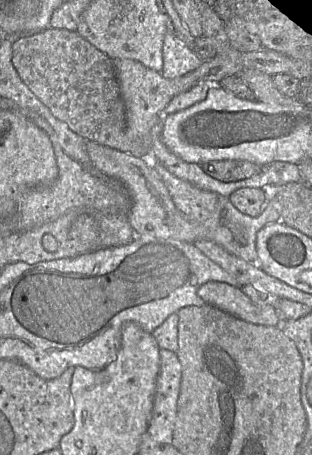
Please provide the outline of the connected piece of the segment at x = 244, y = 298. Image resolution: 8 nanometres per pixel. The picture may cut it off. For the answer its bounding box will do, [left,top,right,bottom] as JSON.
[198,281,282,326]

